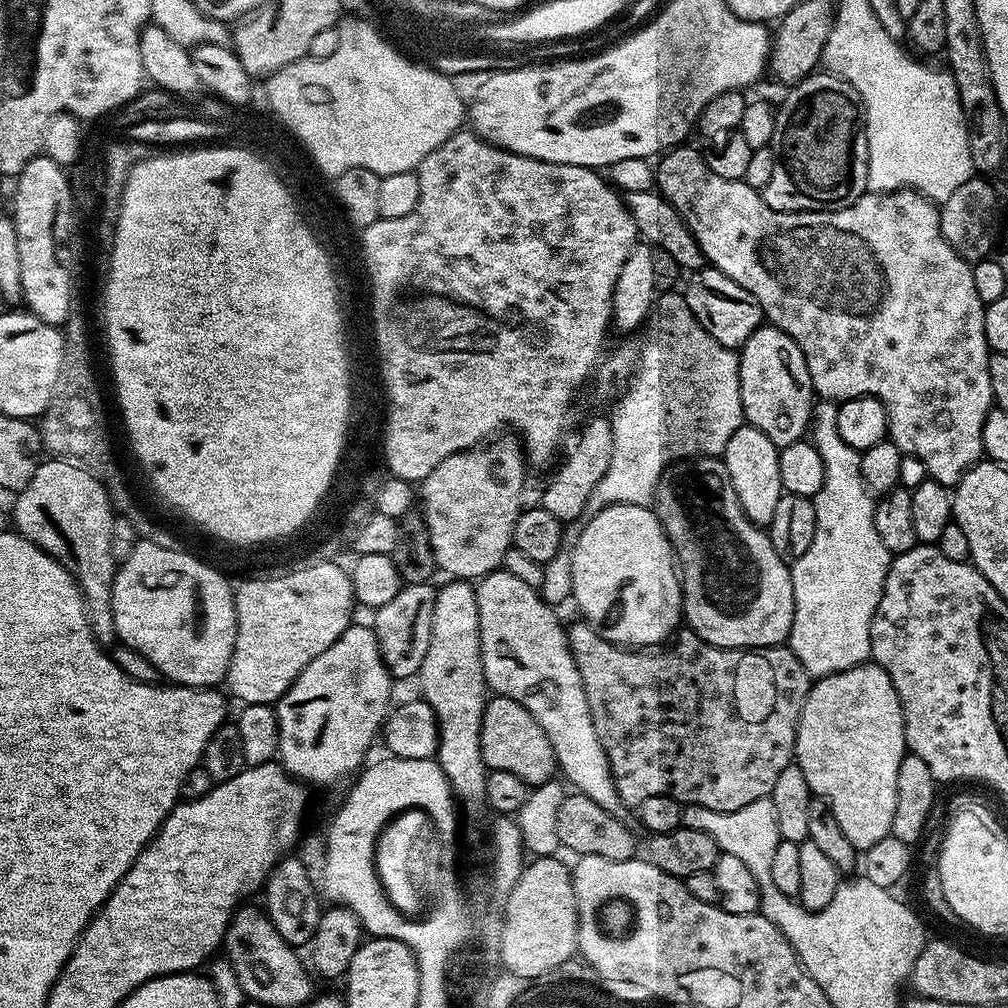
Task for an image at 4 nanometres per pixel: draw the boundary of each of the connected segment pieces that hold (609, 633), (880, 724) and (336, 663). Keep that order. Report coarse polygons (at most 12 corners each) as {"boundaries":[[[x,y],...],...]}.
{"boundaries":[[[611,504],[571,545],[581,617],[623,648],[681,627],[655,511]],[[875,662],[819,677],[794,763],[857,850],[890,835],[904,711]],[[349,624],[274,705],[305,785],[355,777],[393,703],[376,633]]]}

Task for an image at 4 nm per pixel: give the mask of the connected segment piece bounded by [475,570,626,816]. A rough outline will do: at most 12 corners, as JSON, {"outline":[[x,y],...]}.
{"outline":[[475,585],[485,685],[534,714],[557,769],[620,816],[557,609]]}

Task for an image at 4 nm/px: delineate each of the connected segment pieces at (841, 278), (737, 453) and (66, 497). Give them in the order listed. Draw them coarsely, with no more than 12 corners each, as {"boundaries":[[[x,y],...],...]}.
{"boundaries":[[[656,188],[821,401],[955,486],[994,407],[972,264],[920,192],[775,212]],[[734,430],[722,459],[750,522],[766,526],[782,494],[780,449]],[[37,463],[14,528],[61,561],[101,646],[117,643],[114,509],[87,467]]]}

